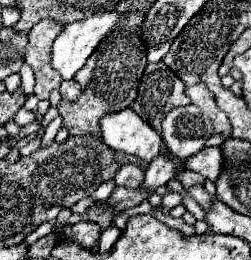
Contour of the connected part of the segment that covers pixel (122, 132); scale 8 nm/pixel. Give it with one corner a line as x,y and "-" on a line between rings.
131,108
105,114
101,118
101,134
103,142
113,150
133,154
145,162
159,154
161,136

